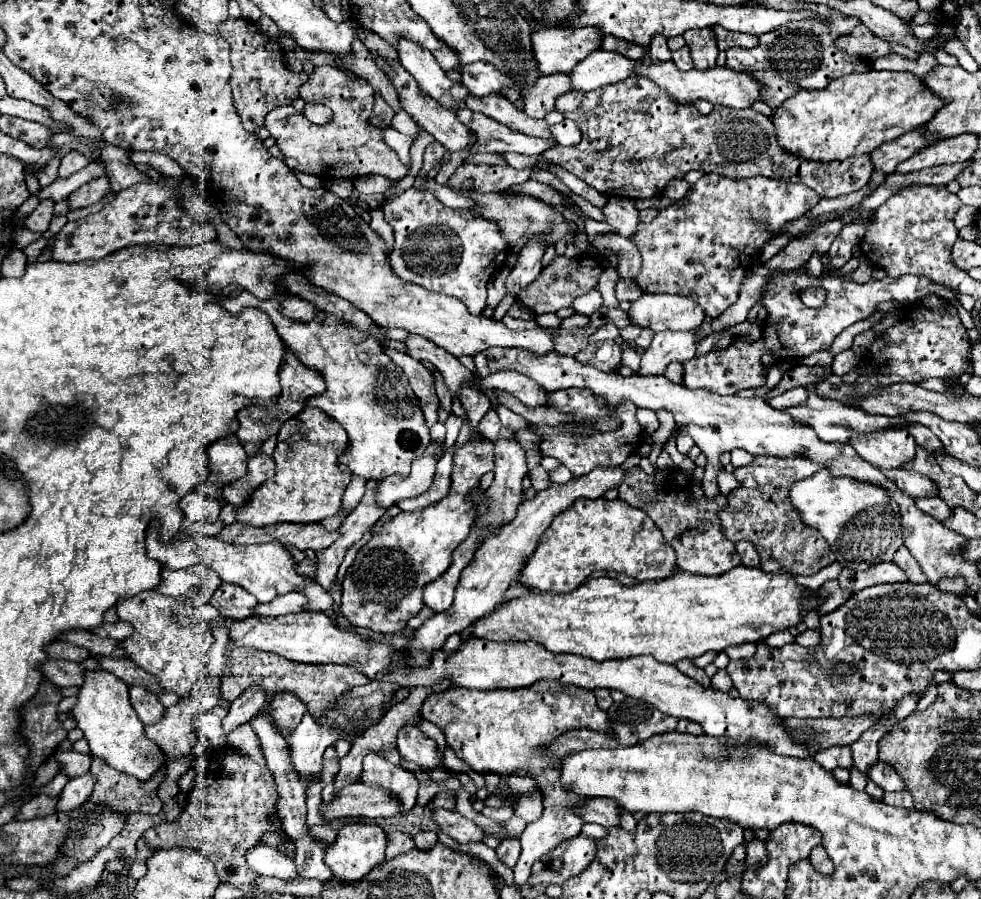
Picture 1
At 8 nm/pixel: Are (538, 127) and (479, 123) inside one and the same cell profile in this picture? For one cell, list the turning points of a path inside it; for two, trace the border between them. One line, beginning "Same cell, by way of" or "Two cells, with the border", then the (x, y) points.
Two cells, with the border (467, 108), (479, 112), (479, 114), (485, 114), (489, 118), (494, 118), (497, 122), (513, 130), (523, 132), (523, 134), (552, 139)

